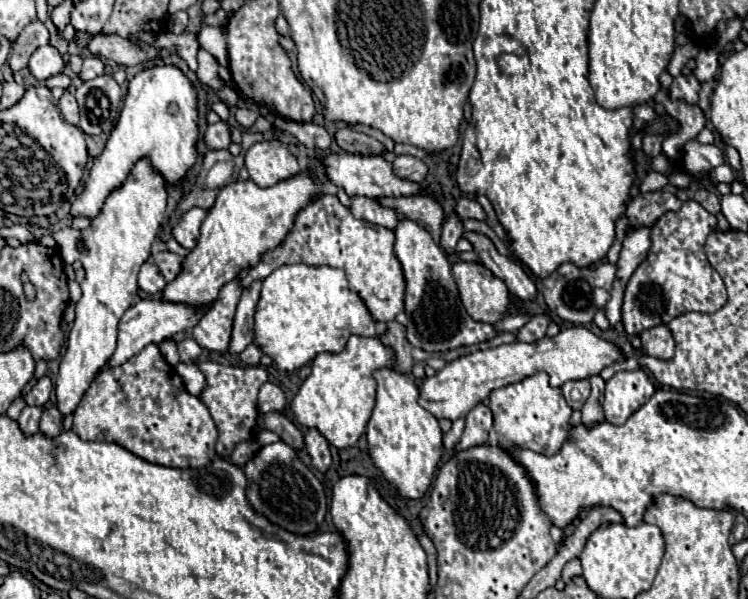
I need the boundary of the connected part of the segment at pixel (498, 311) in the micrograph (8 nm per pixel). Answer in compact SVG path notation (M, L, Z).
M453 263L453 277L467 313L481 323L497 323L509 309L505 283L481 263Z

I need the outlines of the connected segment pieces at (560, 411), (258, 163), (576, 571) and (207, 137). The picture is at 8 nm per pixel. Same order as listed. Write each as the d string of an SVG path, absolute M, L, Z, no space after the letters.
M531 375L519 383L495 389L489 395L489 409L493 411L493 428L488 443L505 451L509 451L509 447L519 447L551 457L559 453L563 441L569 437L571 407L561 395L561 389L549 385L547 375Z
M277 139L255 143L245 155L245 167L259 187L271 187L301 171L295 155Z
M575 557L575 559L571 559L571 561L565 563L565 567L563 567L563 581L567 583L571 577L577 577L577 575L581 575L581 563Z
M225 121L209 125L207 131L203 133L203 141L205 141L207 149L227 149L229 143L231 143L229 125Z

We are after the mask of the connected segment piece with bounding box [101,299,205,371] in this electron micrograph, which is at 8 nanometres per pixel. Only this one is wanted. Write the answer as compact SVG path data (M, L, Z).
M141 299L139 303L131 305L123 313L123 317L119 321L119 333L117 333L115 353L103 365L101 371L125 363L127 359L131 359L133 355L137 355L149 343L161 343L163 339L169 339L169 337L179 335L183 331L189 331L191 327L195 327L195 323L201 319L203 313L205 313L205 309L195 309L195 307L189 307L189 305L177 305L177 303L169 303L169 301L161 301L161 299Z

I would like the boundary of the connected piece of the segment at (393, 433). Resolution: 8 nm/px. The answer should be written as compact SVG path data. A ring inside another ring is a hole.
M379 369L373 377L377 381L377 403L365 431L369 455L373 465L397 487L401 497L421 499L429 491L443 455L441 427L437 419L417 403L419 389L409 377L393 369Z

